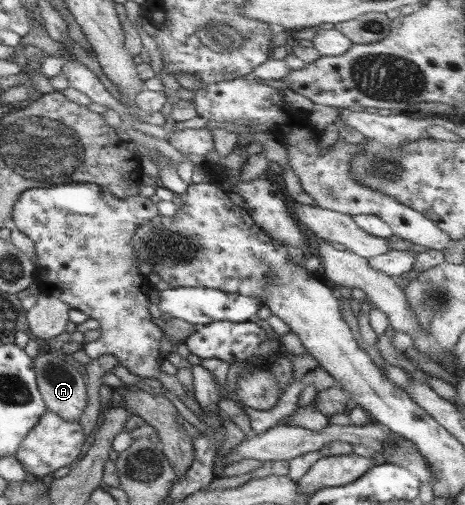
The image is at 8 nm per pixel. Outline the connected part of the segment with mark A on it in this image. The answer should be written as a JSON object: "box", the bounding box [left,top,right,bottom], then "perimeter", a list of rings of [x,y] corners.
{"box":[31,348,87,421],"perimeter":[[[50,348],[33,356],[31,361],[46,411],[53,412],[67,421],[78,420],[84,406],[87,405],[87,386],[82,374],[76,371],[75,359],[69,359],[60,350]]]}

